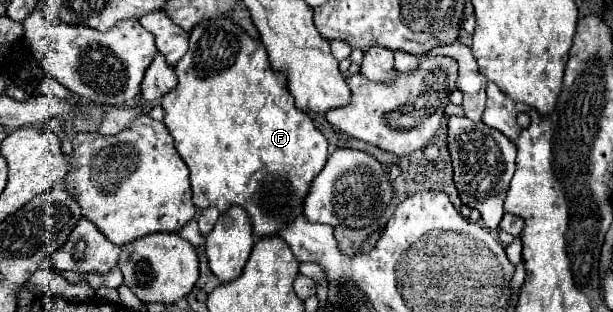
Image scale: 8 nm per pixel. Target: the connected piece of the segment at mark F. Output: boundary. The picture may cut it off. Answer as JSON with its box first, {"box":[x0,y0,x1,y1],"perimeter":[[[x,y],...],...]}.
{"box":[162,18,328,238],"perimeter":[[[230,18],[202,22],[202,26],[190,32],[188,44],[188,52],[176,64],[178,86],[162,98],[162,108],[166,110],[164,124],[174,138],[174,146],[190,168],[192,200],[200,210],[214,206],[226,212],[230,206],[244,206],[252,218],[256,238],[278,236],[282,228],[304,214],[304,198],[310,184],[326,166],[328,142],[314,122],[294,106],[286,78],[272,72],[264,46],[252,40]]]}

